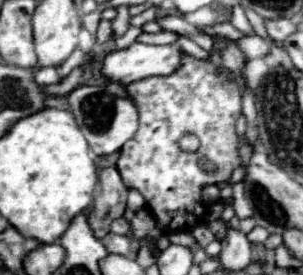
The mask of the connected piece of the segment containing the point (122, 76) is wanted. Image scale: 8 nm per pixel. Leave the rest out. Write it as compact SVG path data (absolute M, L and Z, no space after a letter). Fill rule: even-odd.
M132 43L128 49L108 53L102 59L100 73L108 83L134 83L146 77L170 75L178 69L182 49L174 45L144 45Z

